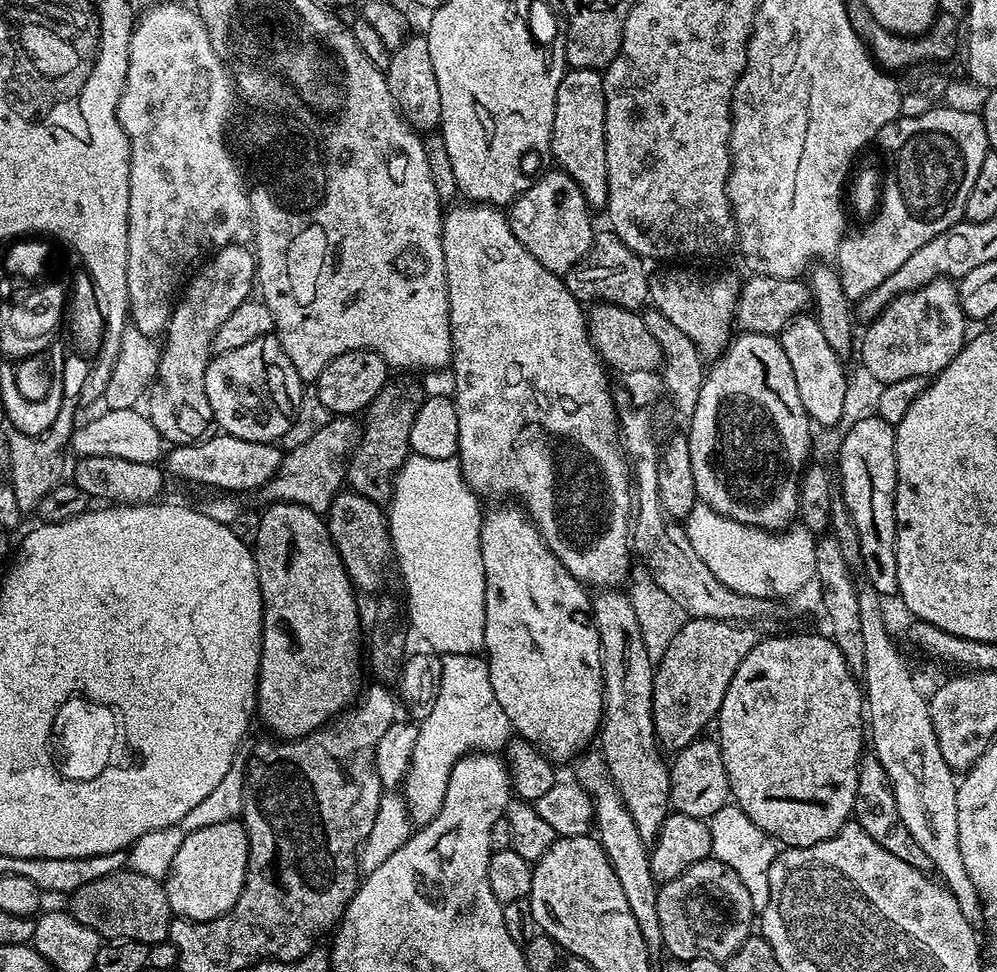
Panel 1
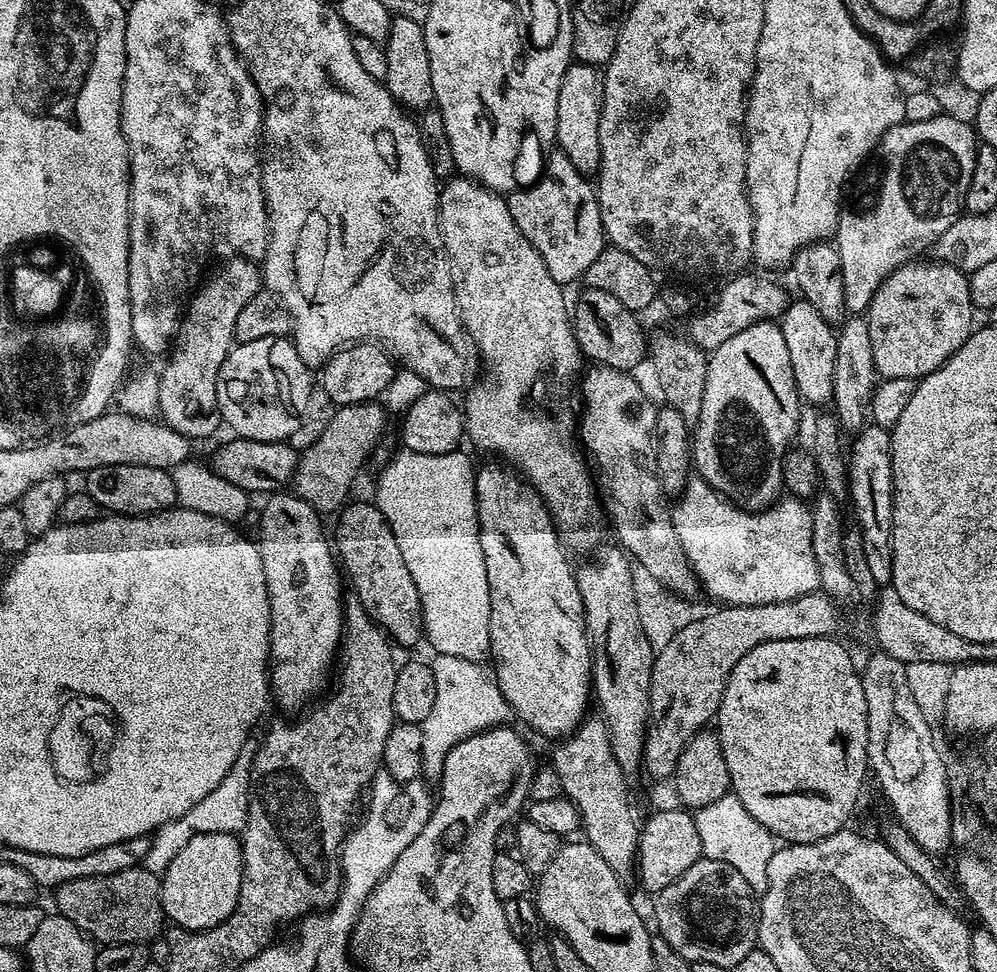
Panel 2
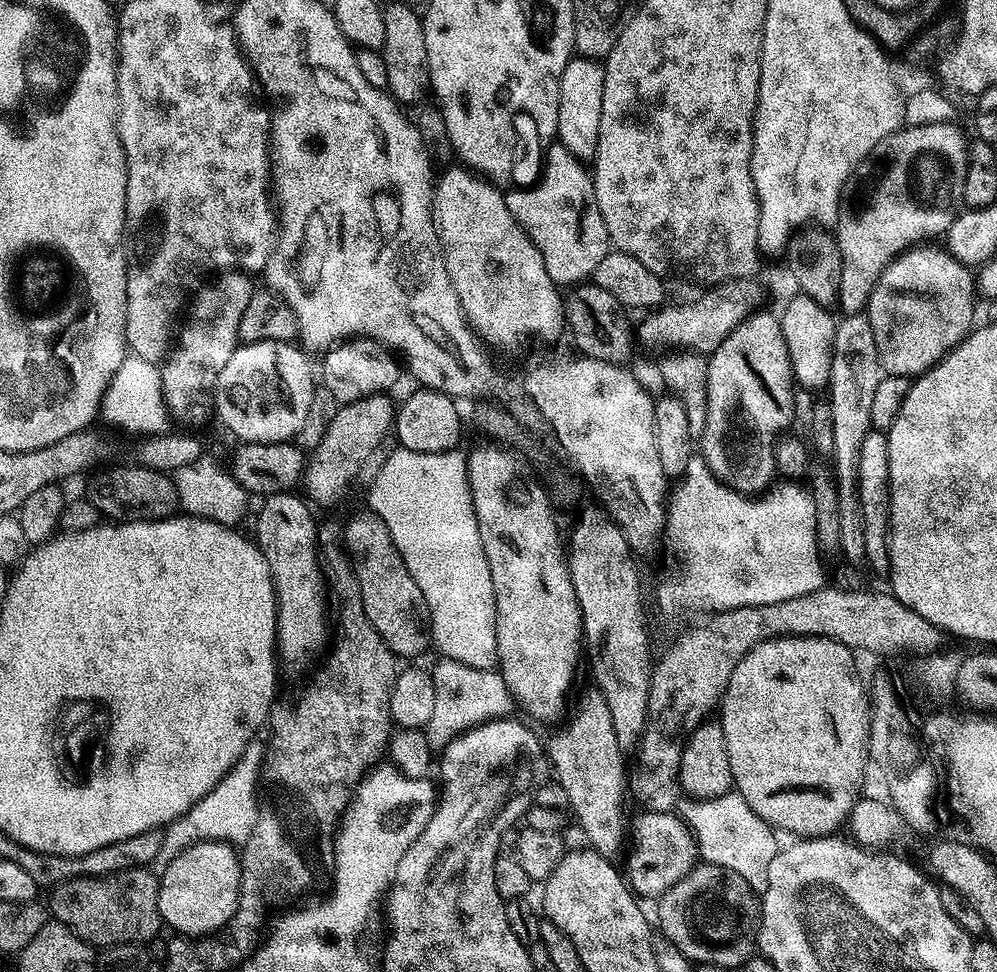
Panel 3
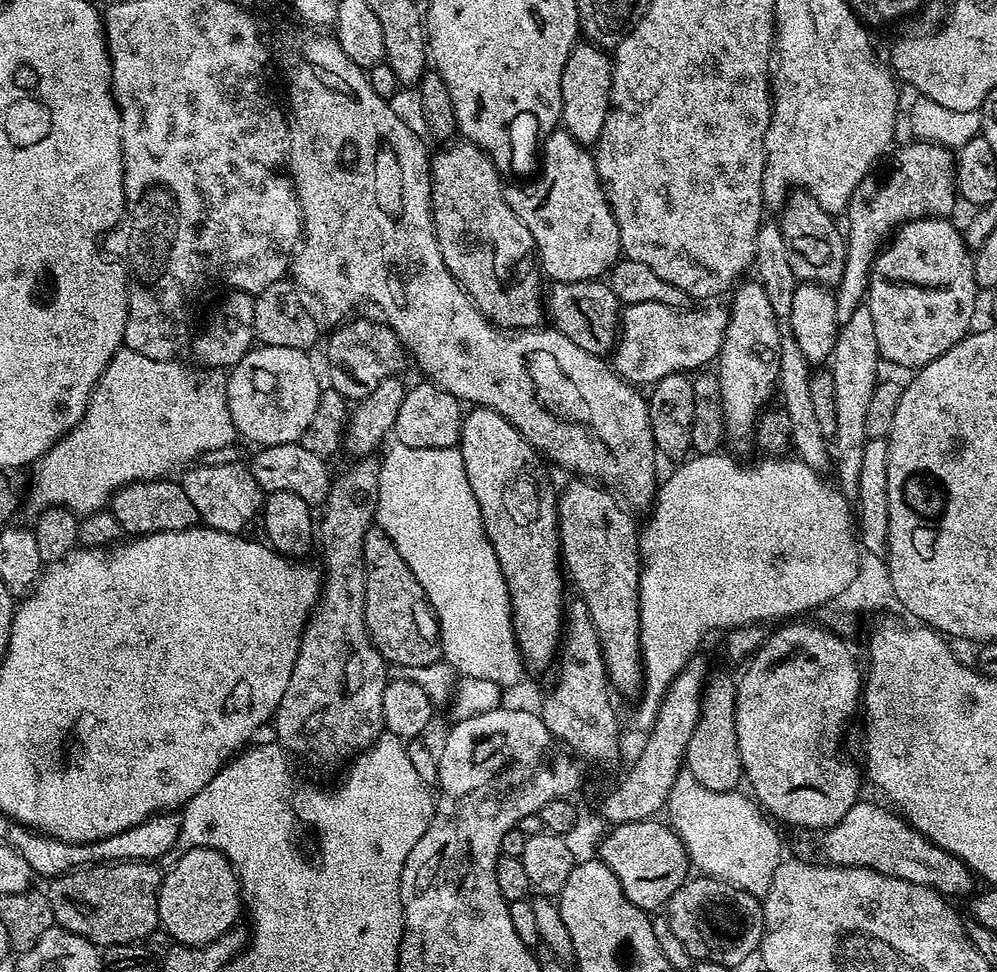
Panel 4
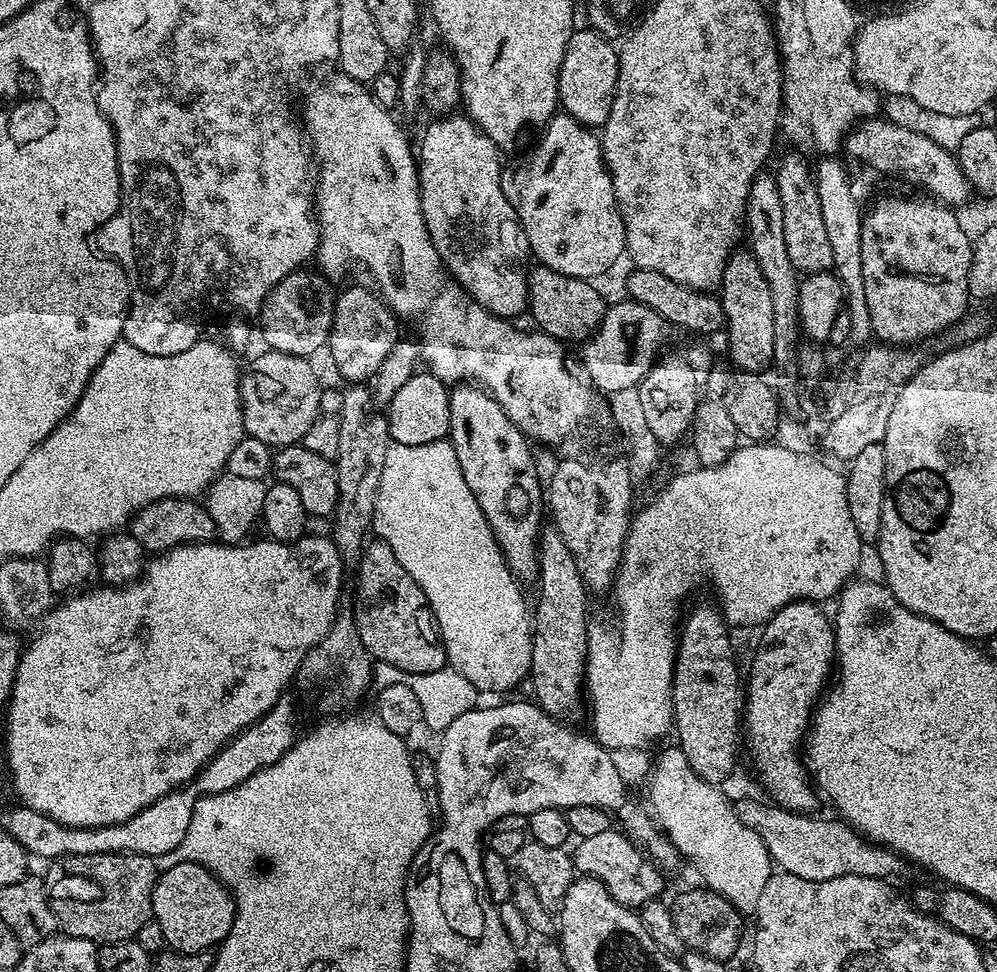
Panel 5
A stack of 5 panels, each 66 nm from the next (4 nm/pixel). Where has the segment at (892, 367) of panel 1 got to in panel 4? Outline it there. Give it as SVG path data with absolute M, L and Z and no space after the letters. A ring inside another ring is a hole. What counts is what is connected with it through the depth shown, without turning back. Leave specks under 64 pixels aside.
M948 218L909 220L907 224L901 224L899 228L895 229L891 239L877 251L876 260L872 263L872 273L868 275L866 306L870 310L870 318L874 318L874 334L878 338L878 350L880 351L881 361L888 363L889 360L890 363L897 364L900 368L919 370L925 368L930 362L934 362L942 354L946 354L946 350L953 348L959 340L964 339L965 336L973 331L972 319L976 316L976 292L978 293L976 275L974 274L976 261L968 245L964 243L961 229L959 227L956 229L951 224L952 222Z

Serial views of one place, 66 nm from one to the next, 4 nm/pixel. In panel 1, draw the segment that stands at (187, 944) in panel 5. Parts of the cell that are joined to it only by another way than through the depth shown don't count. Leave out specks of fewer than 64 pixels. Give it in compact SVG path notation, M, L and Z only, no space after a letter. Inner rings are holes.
M239 819L214 822L214 826L202 826L188 835L162 881L173 917L213 920L229 912L244 889L249 851L250 832Z

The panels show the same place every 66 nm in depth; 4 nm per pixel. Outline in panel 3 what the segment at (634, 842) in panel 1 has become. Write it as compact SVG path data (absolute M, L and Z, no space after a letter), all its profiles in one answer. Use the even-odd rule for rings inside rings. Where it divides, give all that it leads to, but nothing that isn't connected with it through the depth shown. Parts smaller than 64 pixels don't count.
M589 686L576 700L568 721L546 740L548 763L554 769L554 780L566 790L569 798L571 814L576 815L584 836L589 840L591 851L600 856L615 857L615 852L621 851L626 840L626 816L621 805L626 800L626 760L624 764L625 749L620 747L618 738L614 738L614 718L610 718L610 706L606 706L606 698L599 688Z

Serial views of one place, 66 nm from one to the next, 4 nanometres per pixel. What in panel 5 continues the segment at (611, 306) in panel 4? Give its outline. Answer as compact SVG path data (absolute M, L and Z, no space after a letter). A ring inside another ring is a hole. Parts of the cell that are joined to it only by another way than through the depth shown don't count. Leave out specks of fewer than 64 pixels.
M537 265L529 271L528 275L528 303L529 313L541 331L547 333L548 336L554 337L561 342L569 342L568 340L583 341L590 333L599 328L601 319L606 311L606 303L601 296L594 290L591 281L574 279L570 275L558 274L557 271L550 270L544 265Z

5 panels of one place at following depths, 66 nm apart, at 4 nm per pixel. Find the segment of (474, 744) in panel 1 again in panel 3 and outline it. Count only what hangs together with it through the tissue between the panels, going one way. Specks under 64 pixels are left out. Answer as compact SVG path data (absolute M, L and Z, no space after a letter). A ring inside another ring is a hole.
M447 658L438 660L430 675L435 686L433 713L427 726L433 747L442 748L461 732L488 720L505 719L514 708L514 697L503 674L495 669L468 667Z

